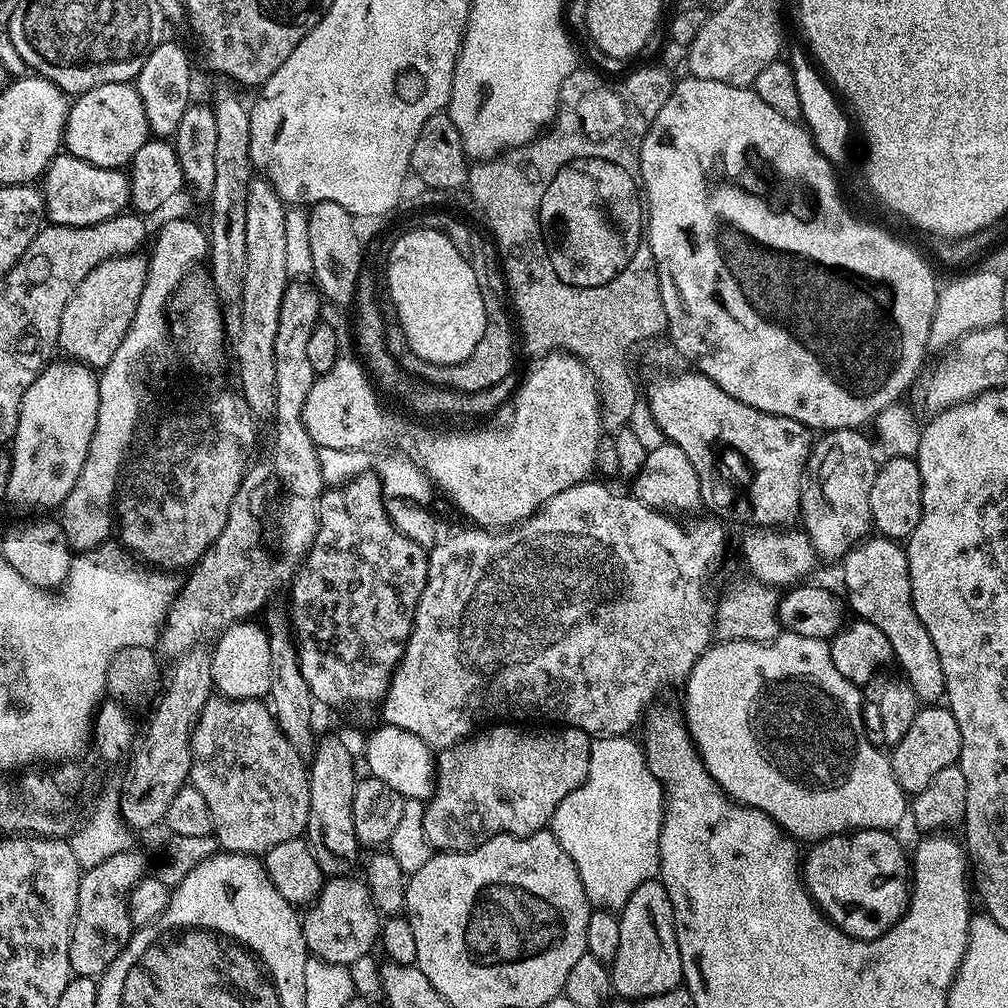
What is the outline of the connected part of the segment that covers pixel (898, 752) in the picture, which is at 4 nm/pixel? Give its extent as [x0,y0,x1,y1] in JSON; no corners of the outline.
[890,706,962,794]

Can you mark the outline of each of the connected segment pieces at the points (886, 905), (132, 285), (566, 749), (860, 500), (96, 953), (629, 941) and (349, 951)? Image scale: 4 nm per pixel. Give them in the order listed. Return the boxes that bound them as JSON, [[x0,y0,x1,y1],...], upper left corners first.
[[802,828,910,940],[56,255,149,370],[422,722,593,852],[799,428,878,561],[70,850,148,978],[610,879,684,1000],[302,875,382,965]]

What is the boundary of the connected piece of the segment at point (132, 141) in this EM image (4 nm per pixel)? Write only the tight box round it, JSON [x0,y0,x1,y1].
[63,83,150,168]

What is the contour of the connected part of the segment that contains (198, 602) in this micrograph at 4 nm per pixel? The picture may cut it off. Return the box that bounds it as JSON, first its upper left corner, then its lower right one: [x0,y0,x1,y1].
[158,282,326,658]

